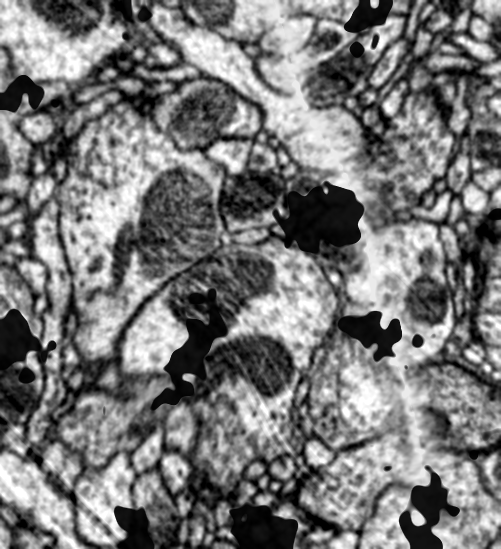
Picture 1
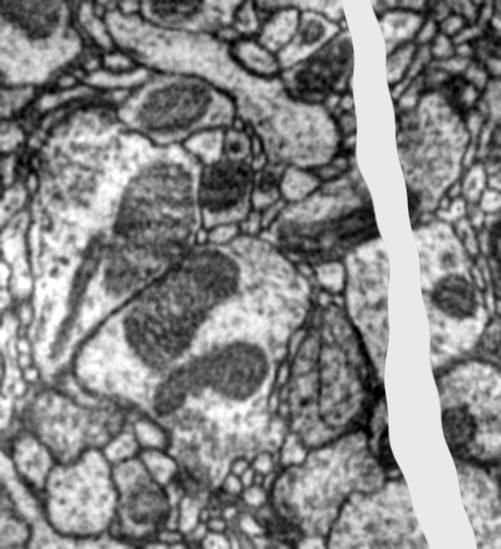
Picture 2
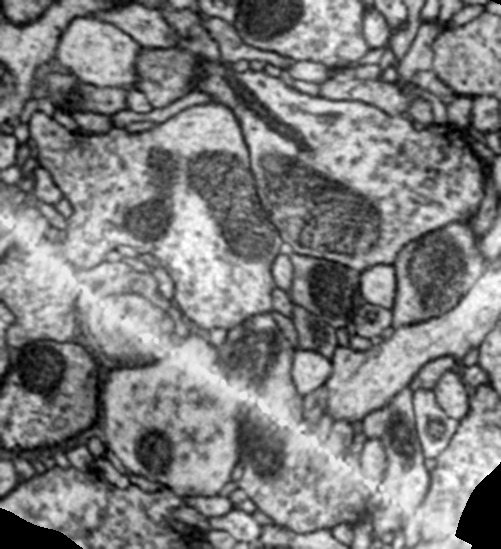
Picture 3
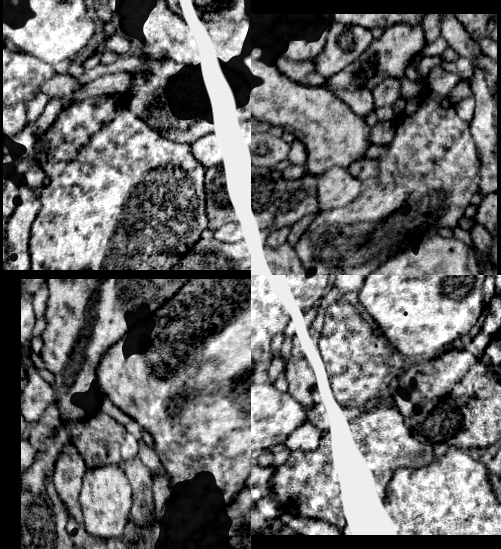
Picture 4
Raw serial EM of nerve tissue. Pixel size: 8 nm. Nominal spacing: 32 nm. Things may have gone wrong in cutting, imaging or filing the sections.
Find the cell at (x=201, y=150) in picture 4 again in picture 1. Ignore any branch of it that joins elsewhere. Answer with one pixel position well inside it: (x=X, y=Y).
(x=235, y=154)

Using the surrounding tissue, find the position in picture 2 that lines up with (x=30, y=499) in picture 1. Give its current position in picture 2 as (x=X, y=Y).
(x=2, y=488)

